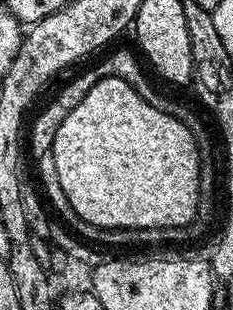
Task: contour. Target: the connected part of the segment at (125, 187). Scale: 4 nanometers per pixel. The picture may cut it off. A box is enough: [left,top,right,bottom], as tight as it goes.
[50,76,201,228]

